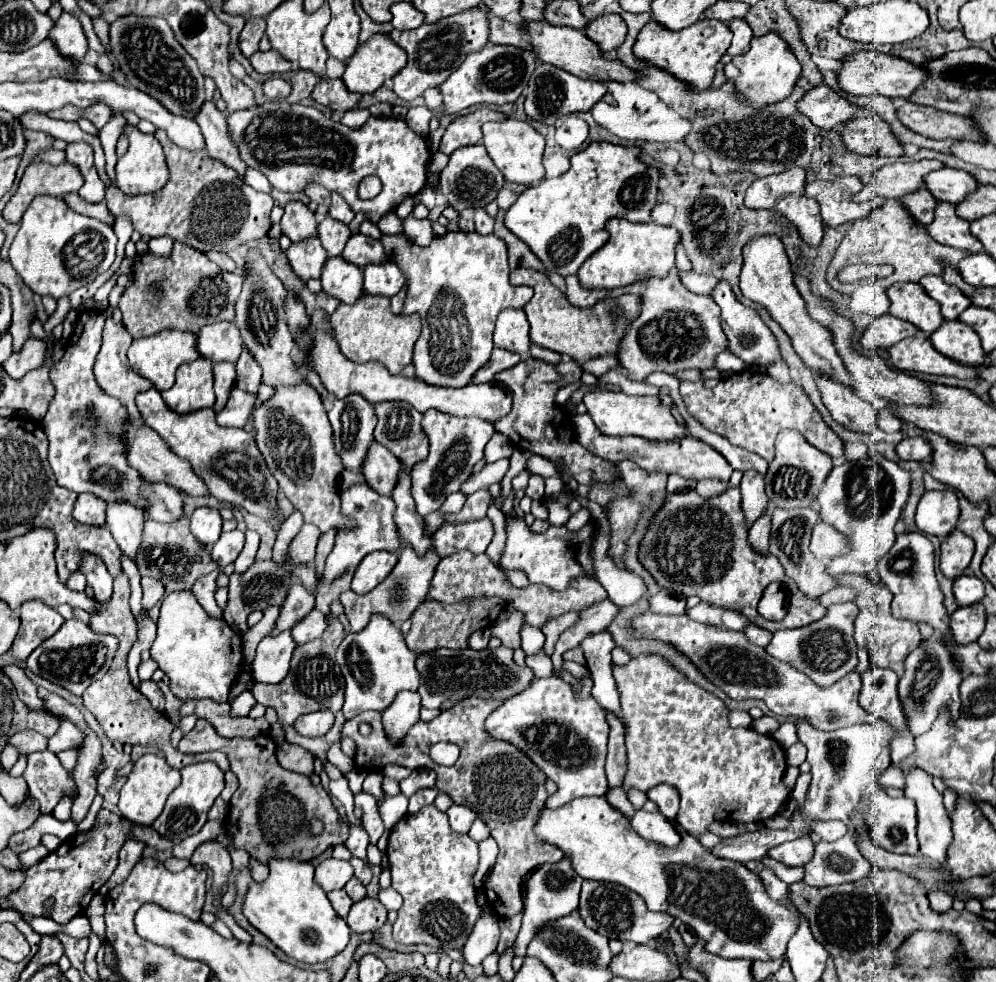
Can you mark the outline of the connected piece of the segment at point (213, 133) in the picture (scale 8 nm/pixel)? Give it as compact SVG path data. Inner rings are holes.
M206 100L198 114L196 114L196 124L200 126L204 138L206 138L206 150L212 158L222 160L230 168L234 168L240 176L246 170L246 164L238 158L236 146L228 140L228 130L226 130L226 120L224 116L216 110L212 100Z

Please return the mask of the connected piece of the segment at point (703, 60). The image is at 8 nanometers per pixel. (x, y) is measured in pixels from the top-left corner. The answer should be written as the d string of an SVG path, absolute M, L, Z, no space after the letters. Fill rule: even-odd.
M650 20L638 34L638 40L634 44L634 54L642 60L648 60L672 72L680 80L692 82L696 90L704 90L712 84L716 74L716 64L720 62L722 54L728 50L730 42L732 42L732 30L728 28L728 24L720 20L698 20L696 24L682 28L680 32L672 32L662 24Z

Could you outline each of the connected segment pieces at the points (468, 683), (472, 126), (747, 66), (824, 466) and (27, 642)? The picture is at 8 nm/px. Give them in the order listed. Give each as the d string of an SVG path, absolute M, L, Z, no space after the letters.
M436 648L432 652L424 652L416 656L416 670L420 674L420 688L418 694L422 698L424 708L440 708L442 702L452 700L460 702L466 698L490 698L490 700L508 700L520 692L524 692L534 678L532 668L518 666L512 660L510 648L496 648L496 650L450 650L450 648Z
M478 108L476 112L458 116L446 128L446 134L442 136L442 142L440 142L440 152L450 156L454 150L458 150L462 146L478 144L482 140L482 130L480 130L482 124L488 120L502 122L504 118L506 118L506 114L490 110L490 108Z
M768 32L764 36L752 38L750 50L742 56L734 56L724 66L724 72L728 80L736 82L738 90L752 102L752 106L764 106L780 102L792 92L796 80L800 78L800 62L780 32Z
M782 430L776 438L776 458L770 462L764 476L770 504L776 508L810 506L816 500L816 492L828 474L828 468L832 468L832 458L828 454L814 448L800 432Z
M38 600L26 602L20 608L20 630L10 650L12 656L16 660L26 660L36 650L36 646L40 646L46 638L58 632L62 622L64 618L46 604Z

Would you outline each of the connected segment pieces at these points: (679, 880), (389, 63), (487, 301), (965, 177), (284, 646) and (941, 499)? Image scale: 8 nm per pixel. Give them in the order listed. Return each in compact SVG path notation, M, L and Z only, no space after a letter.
M582 796L574 798L568 804L550 810L544 806L534 826L534 834L560 848L570 856L572 868L582 878L616 882L632 892L640 894L646 906L654 912L666 912L674 918L680 918L686 926L690 926L698 938L706 940L708 952L714 952L724 958L750 958L750 960L772 960L782 958L786 954L786 944L796 932L796 918L782 906L776 904L768 894L758 876L758 872L748 870L744 864L718 858L710 852L710 848L702 846L698 838L690 834L682 834L682 842L676 848L666 848L658 842L644 840L630 826L630 820L618 812L606 796Z
M374 34L346 60L342 80L350 92L372 94L384 80L394 78L404 68L406 60L408 56L404 48L392 34Z
M404 232L402 234L382 234L380 238L388 260L392 260L406 276L406 298L402 314L420 314L422 336L414 344L414 366L416 376L428 384L436 386L464 386L470 384L472 372L484 366L492 352L492 332L496 316L506 308L524 308L532 298L530 286L512 286L508 282L508 248L504 240L496 234L482 236L478 232L446 232L444 236L434 236L428 246L414 244Z
M940 168L926 176L924 186L936 196L938 202L960 204L968 194L972 194L978 188L978 182L972 174L964 170Z
M284 630L276 636L266 636L258 644L258 650L252 662L254 680L266 682L266 684L276 684L284 680L290 668L290 656L294 648L296 648L296 642L290 630Z
M950 490L944 492L924 492L916 510L916 526L944 540L958 524L960 506L958 496Z

